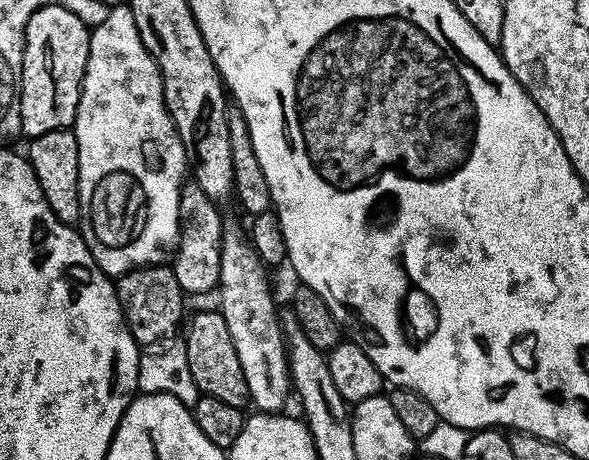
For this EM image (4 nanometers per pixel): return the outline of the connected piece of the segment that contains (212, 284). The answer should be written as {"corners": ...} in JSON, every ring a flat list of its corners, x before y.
{"corners":[[193,179,187,180,180,191,180,215,178,216,178,244,172,254,172,268,176,275,176,283,180,283,183,294,210,293,218,287,220,279,220,251,222,250,222,231,224,222,218,214,219,206]]}

